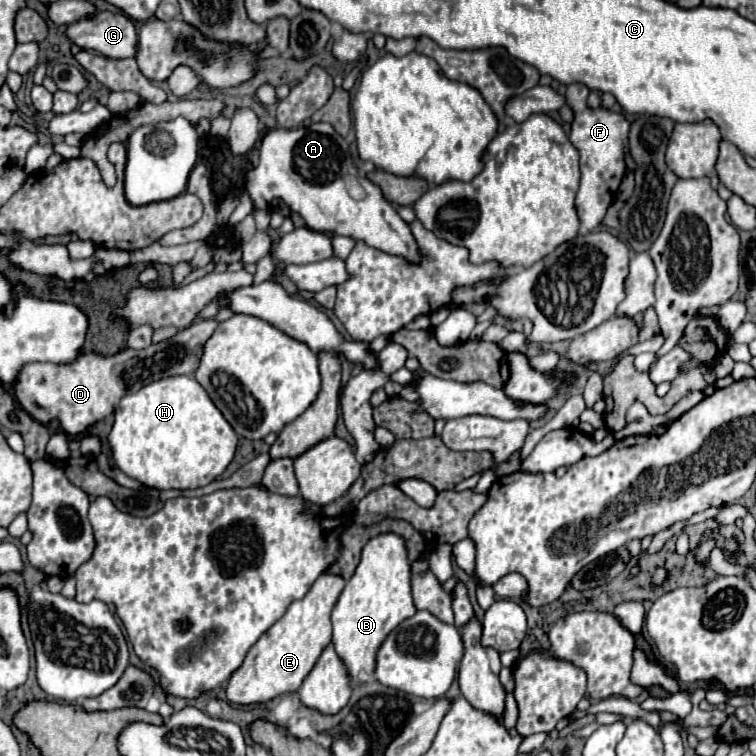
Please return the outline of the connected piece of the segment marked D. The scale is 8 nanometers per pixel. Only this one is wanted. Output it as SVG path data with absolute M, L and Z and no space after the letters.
M196 320L192 326L180 330L170 340L152 344L146 350L120 350L114 356L96 352L82 354L72 366L56 364L24 364L16 376L14 396L18 404L40 424L58 420L66 436L76 438L92 424L110 416L122 396L140 390L142 386L178 374L194 374L206 340L214 334L218 320Z

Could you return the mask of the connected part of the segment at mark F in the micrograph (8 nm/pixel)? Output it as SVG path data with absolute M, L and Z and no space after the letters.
M570 84L566 90L566 100L568 106L574 110L576 118L572 122L572 132L570 132L570 142L578 148L580 152L580 188L576 196L576 206L578 206L578 216L580 216L580 234L588 234L596 230L606 214L606 208L610 206L614 194L618 192L620 180L624 178L624 154L628 152L628 130L630 124L622 114L616 114L612 110L590 110L586 106L588 98L588 88L584 84Z

